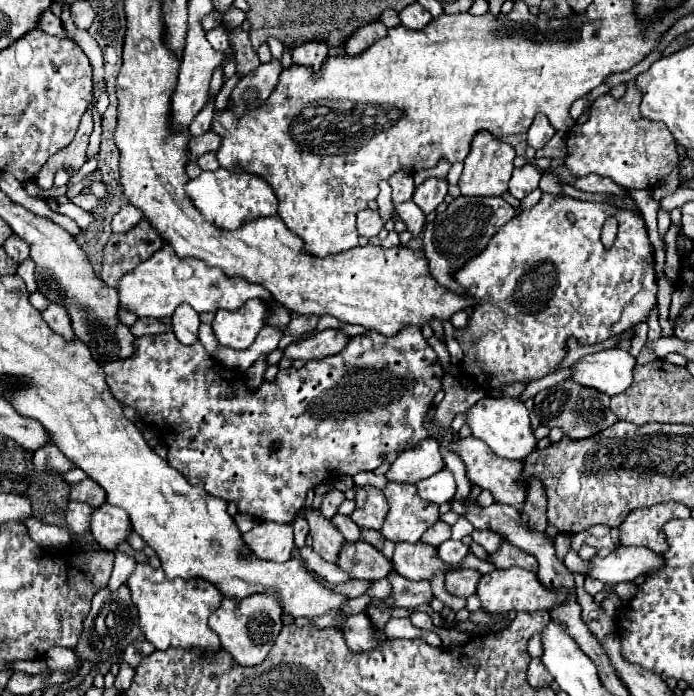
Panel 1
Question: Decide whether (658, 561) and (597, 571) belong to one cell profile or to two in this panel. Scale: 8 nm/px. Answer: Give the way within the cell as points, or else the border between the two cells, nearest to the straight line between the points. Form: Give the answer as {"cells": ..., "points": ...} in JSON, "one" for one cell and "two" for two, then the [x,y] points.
{"cells":"one","points":[[622,564]]}

